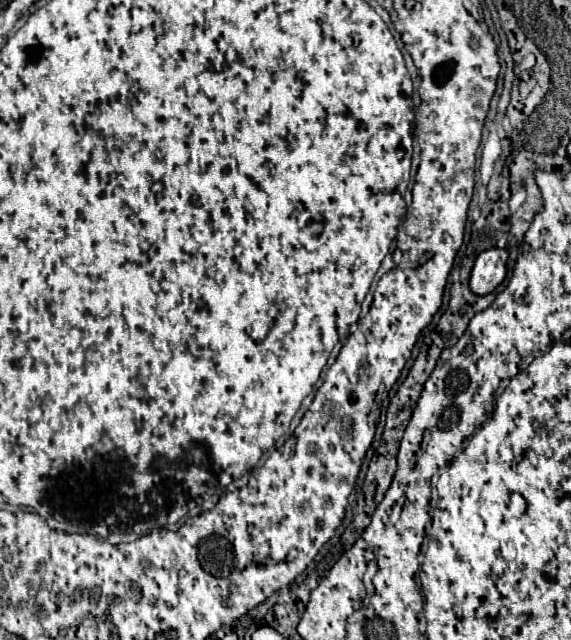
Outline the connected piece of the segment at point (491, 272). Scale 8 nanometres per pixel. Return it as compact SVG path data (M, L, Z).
M491 248L481 252L471 272L471 290L481 296L493 292L507 276L507 260L509 252L505 248Z

